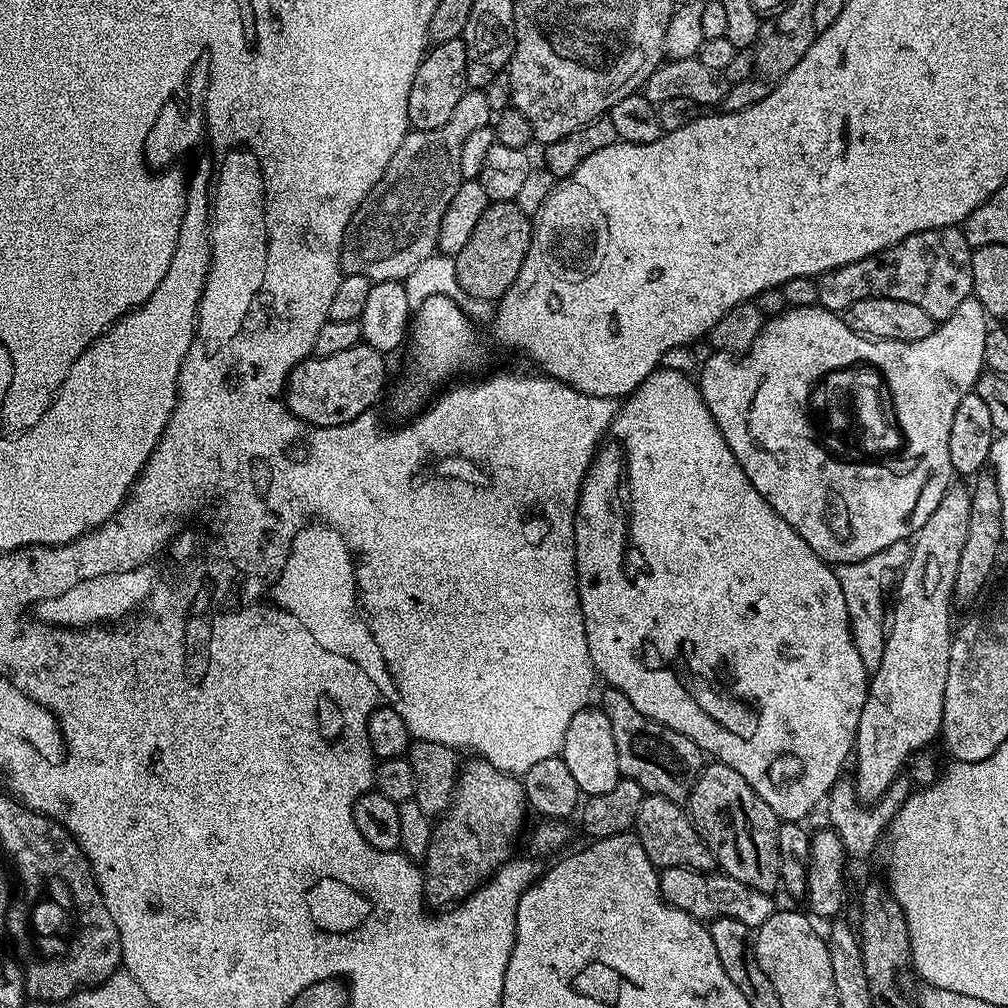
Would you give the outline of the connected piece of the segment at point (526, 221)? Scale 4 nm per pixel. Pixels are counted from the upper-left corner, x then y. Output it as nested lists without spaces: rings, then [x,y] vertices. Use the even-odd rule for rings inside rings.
[[[516,200],[489,203],[482,218],[478,218],[478,226],[474,226],[466,246],[462,246],[460,253],[454,257],[461,293],[476,300],[499,301],[506,290],[514,286],[514,278],[518,278],[518,270],[522,270],[522,262],[530,250],[531,241],[531,219]]]

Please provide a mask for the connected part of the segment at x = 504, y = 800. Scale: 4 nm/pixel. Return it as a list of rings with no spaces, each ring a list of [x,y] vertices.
[[[472,758],[461,767],[456,778],[456,790],[446,815],[432,829],[432,841],[422,861],[424,898],[433,909],[444,910],[465,900],[476,891],[497,868],[513,855],[512,847],[524,828],[524,815],[529,815],[528,799],[524,796],[523,783],[517,777],[490,766],[490,762]]]

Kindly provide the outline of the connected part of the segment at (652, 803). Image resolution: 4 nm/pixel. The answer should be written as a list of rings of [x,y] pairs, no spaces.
[[[645,795],[642,806],[638,806],[634,835],[642,842],[642,850],[646,850],[650,862],[657,870],[695,868],[698,872],[707,872],[713,867],[714,861],[704,839],[696,833],[696,827],[689,820],[687,811],[675,800]]]

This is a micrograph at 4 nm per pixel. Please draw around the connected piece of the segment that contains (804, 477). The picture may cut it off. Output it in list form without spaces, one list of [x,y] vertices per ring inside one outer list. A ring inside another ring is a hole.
[[[973,295],[967,296],[958,306],[958,310],[954,310],[954,314],[950,314],[948,320],[937,323],[935,330],[926,338],[918,338],[918,342],[874,340],[871,336],[863,336],[850,330],[850,326],[846,326],[843,315],[819,306],[789,308],[781,316],[773,316],[765,323],[750,351],[745,355],[749,356],[741,364],[736,360],[731,360],[728,357],[731,355],[728,354],[712,354],[716,356],[710,357],[705,364],[703,361],[698,372],[698,387],[714,422],[718,426],[718,430],[722,430],[722,438],[726,438],[738,466],[742,466],[746,478],[750,478],[754,490],[758,490],[758,494],[762,494],[762,498],[766,498],[766,502],[770,502],[773,510],[800,535],[802,542],[806,542],[806,546],[810,546],[810,550],[814,550],[814,554],[821,556],[826,563],[833,566],[853,564],[886,550],[886,546],[894,546],[894,542],[915,537],[917,530],[926,522],[926,518],[930,518],[930,514],[934,514],[938,502],[942,502],[942,498],[948,493],[954,480],[952,463],[950,462],[950,425],[954,423],[954,410],[958,410],[958,402],[962,402],[962,398],[967,392],[975,389],[977,378],[981,372],[985,371],[984,351],[986,350],[986,334],[989,327],[990,320],[984,311],[982,302],[978,302]],[[858,362],[878,366],[878,370],[882,370],[886,374],[888,389],[896,392],[896,400],[900,400],[900,420],[904,420],[904,428],[908,428],[908,452],[912,452],[912,456],[908,456],[908,472],[904,472],[904,468],[896,468],[896,472],[892,472],[892,468],[844,468],[844,464],[832,464],[832,460],[828,460],[828,456],[824,456],[824,452],[820,452],[820,448],[816,448],[816,444],[812,444],[812,440],[808,440],[808,424],[804,424],[804,403],[813,395],[811,393],[812,383],[815,380],[816,383],[823,381],[824,377],[834,370],[842,370],[846,366],[854,366]]]

